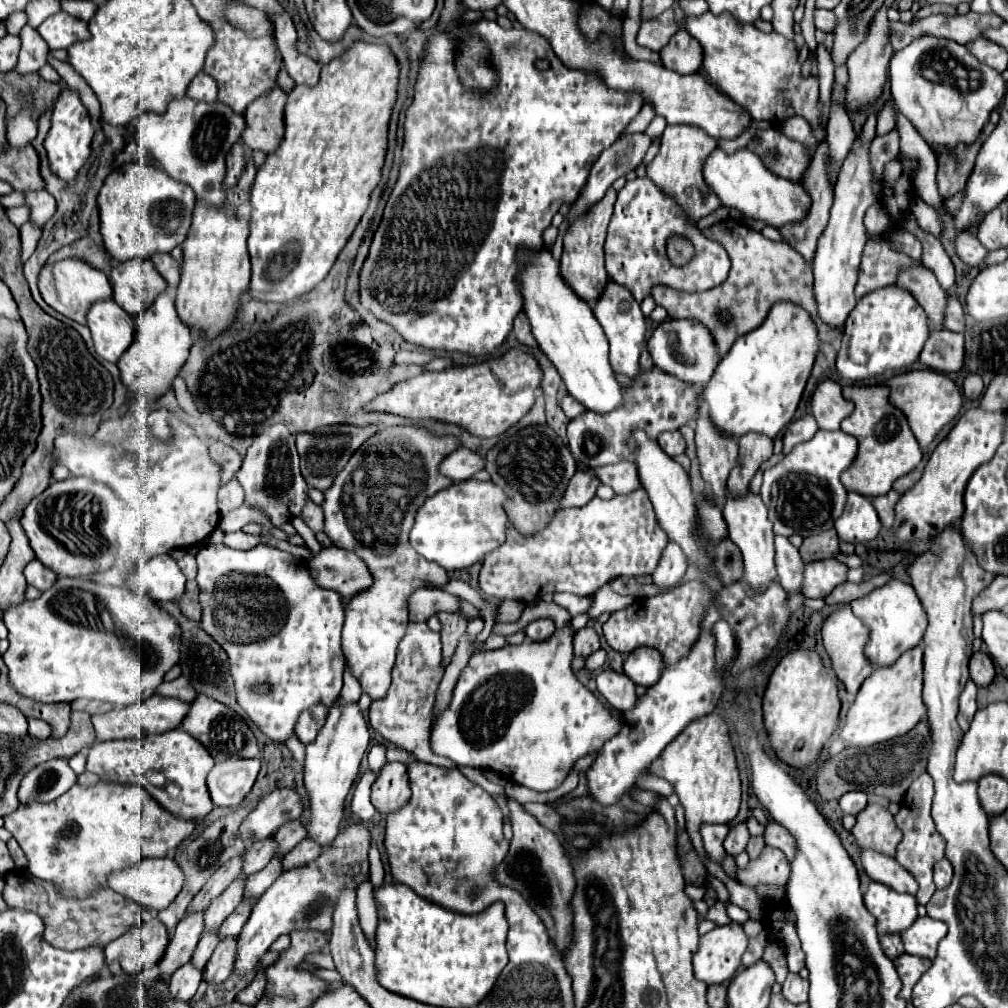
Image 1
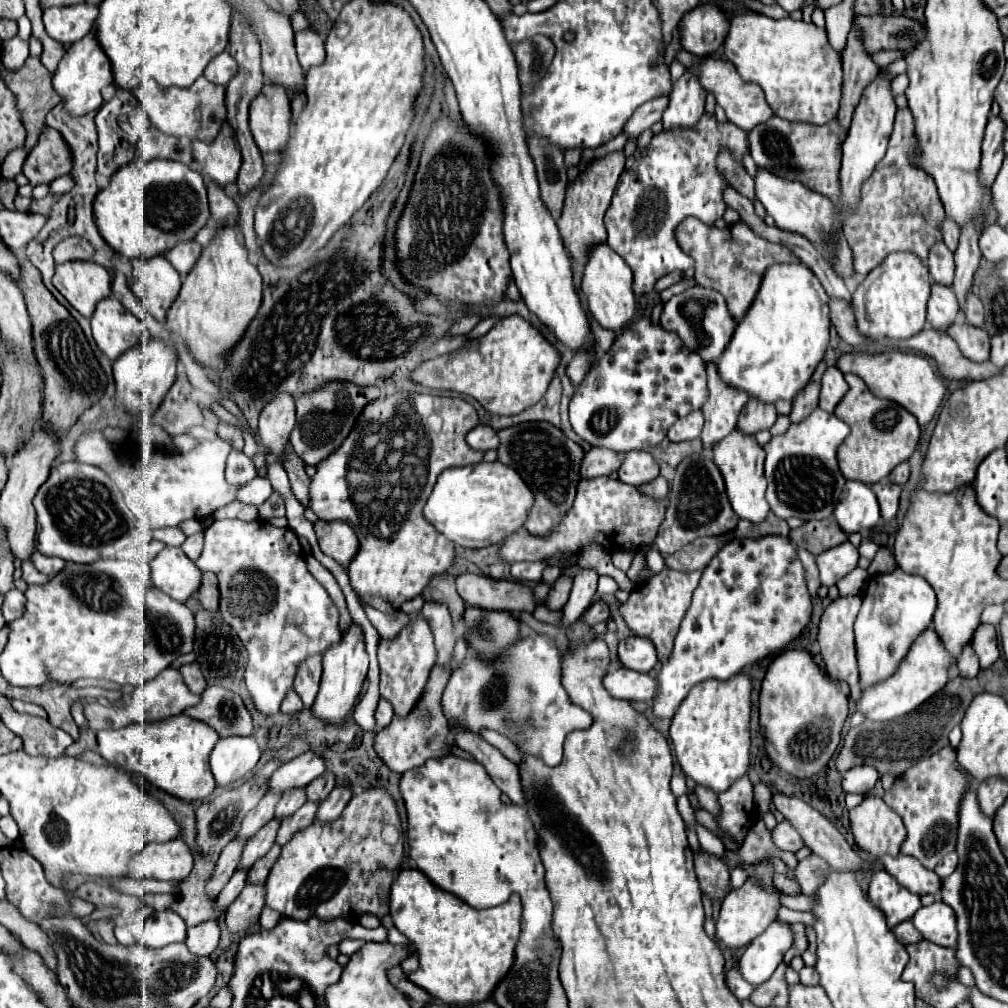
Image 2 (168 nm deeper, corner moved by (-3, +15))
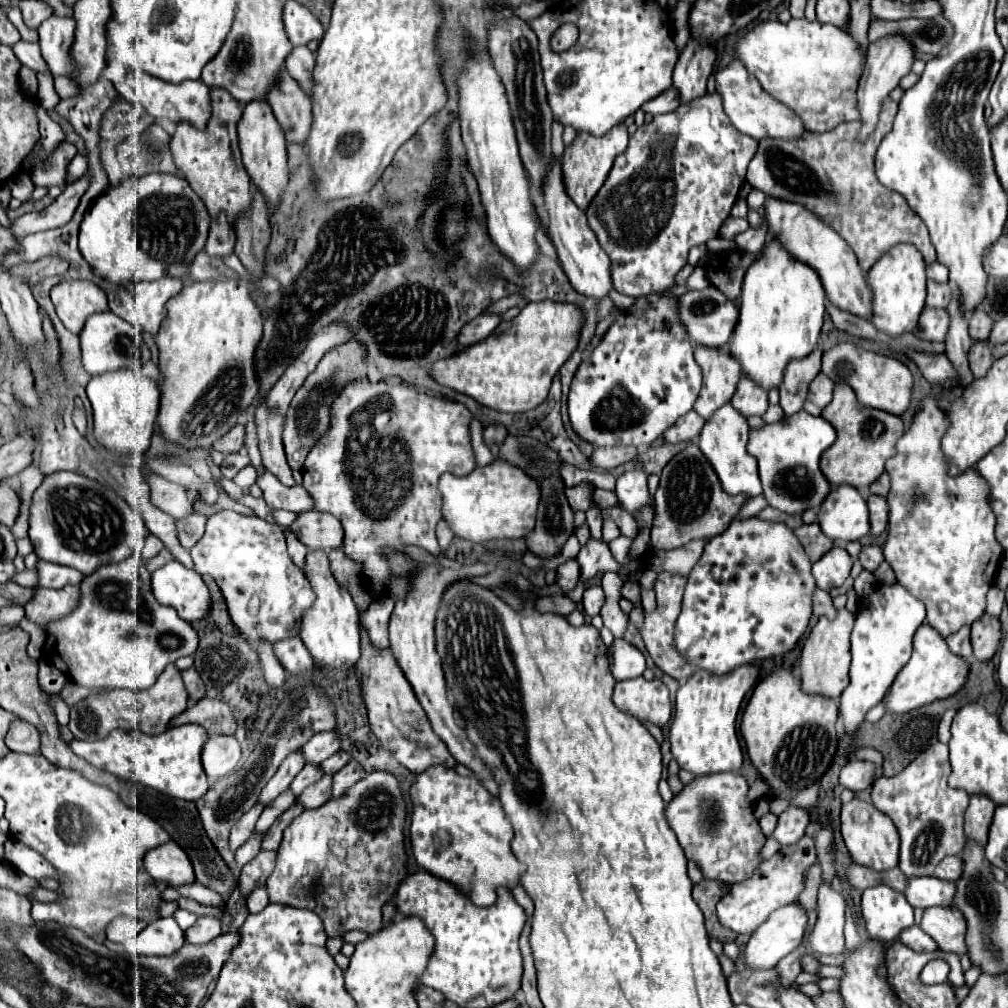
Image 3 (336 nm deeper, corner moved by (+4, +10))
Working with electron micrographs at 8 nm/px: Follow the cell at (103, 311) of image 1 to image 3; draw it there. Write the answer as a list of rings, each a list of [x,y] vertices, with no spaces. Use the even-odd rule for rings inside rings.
[[[101,311],[101,313],[91,315],[79,337],[81,337],[83,365],[85,365],[87,373],[101,375],[101,373],[107,373],[107,371],[121,369],[121,367],[141,369],[141,361],[139,361],[139,353],[141,353],[141,345],[143,345],[141,333],[137,331],[137,327],[133,327],[125,319],[117,317],[115,313]]]

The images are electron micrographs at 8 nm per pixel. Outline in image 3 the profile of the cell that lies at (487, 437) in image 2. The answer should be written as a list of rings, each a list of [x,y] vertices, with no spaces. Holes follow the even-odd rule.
[[[489,425],[483,429],[483,439],[485,439],[487,447],[491,447],[495,443],[503,443],[505,435],[507,435],[507,431],[503,425]]]

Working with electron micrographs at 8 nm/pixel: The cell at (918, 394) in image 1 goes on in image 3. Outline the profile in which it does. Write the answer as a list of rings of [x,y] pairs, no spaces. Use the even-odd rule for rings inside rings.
[[[839,343],[833,349],[829,349],[827,353],[823,353],[823,369],[821,371],[835,383],[843,381],[843,383],[851,385],[853,391],[857,393],[859,401],[867,407],[883,409],[893,415],[903,415],[905,411],[911,409],[915,381],[913,381],[909,367],[895,357],[869,351],[855,343]]]

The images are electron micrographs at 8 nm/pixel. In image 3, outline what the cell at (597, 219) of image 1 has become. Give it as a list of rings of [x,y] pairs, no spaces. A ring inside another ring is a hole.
[[[617,125],[615,129],[611,129],[611,133],[607,133],[607,137],[587,137],[587,133],[577,133],[573,145],[565,149],[565,155],[561,161],[565,191],[581,211],[587,211],[589,203],[593,201],[593,197],[597,195],[597,191],[603,187],[605,179],[609,177],[615,157],[619,153],[623,153],[625,149],[627,149],[625,125]]]

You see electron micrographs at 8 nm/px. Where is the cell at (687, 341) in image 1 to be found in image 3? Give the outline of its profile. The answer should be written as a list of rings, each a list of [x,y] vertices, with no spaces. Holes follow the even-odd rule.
[[[709,285],[703,291],[689,291],[681,295],[677,299],[677,309],[679,309],[679,321],[685,327],[691,341],[711,349],[721,349],[723,345],[727,345],[739,317],[735,303],[727,301],[727,297],[723,297],[723,293],[719,293],[713,285]]]

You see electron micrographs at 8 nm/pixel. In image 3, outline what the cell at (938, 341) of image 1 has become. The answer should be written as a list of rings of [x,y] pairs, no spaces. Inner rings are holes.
[[[979,341],[971,345],[971,349],[967,353],[967,359],[969,359],[969,367],[971,367],[973,377],[983,377],[993,363],[991,349],[985,343],[979,343]]]

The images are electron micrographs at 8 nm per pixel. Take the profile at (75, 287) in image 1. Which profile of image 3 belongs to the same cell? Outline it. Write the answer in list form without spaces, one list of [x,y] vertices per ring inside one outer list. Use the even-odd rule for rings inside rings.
[[[65,279],[51,289],[51,301],[63,325],[71,333],[79,333],[89,315],[107,311],[103,289],[91,281]]]

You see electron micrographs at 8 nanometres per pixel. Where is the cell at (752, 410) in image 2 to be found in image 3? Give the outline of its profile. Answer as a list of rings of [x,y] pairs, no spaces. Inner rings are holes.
[[[741,377],[735,397],[731,397],[731,405],[743,415],[743,417],[763,417],[767,411],[767,391],[759,389],[759,385],[753,385],[753,381],[747,381],[747,377]]]

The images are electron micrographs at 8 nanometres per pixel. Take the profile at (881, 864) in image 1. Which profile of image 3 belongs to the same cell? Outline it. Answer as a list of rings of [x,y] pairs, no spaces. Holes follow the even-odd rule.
[[[909,877],[907,879],[907,887],[905,887],[905,897],[913,907],[933,907],[933,905],[951,905],[951,897],[955,895],[955,885],[949,881],[941,881],[937,877]]]

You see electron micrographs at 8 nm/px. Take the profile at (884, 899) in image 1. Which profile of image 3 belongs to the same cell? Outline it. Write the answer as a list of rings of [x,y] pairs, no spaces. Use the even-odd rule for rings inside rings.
[[[887,885],[869,887],[861,897],[861,915],[871,937],[891,943],[899,933],[913,925],[913,907],[901,891]]]

